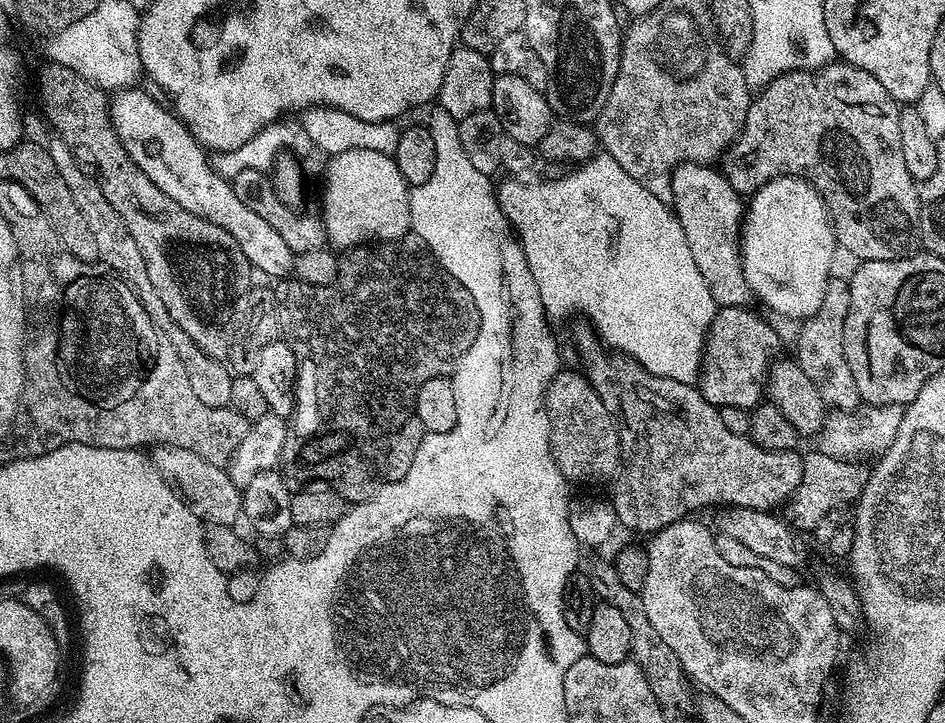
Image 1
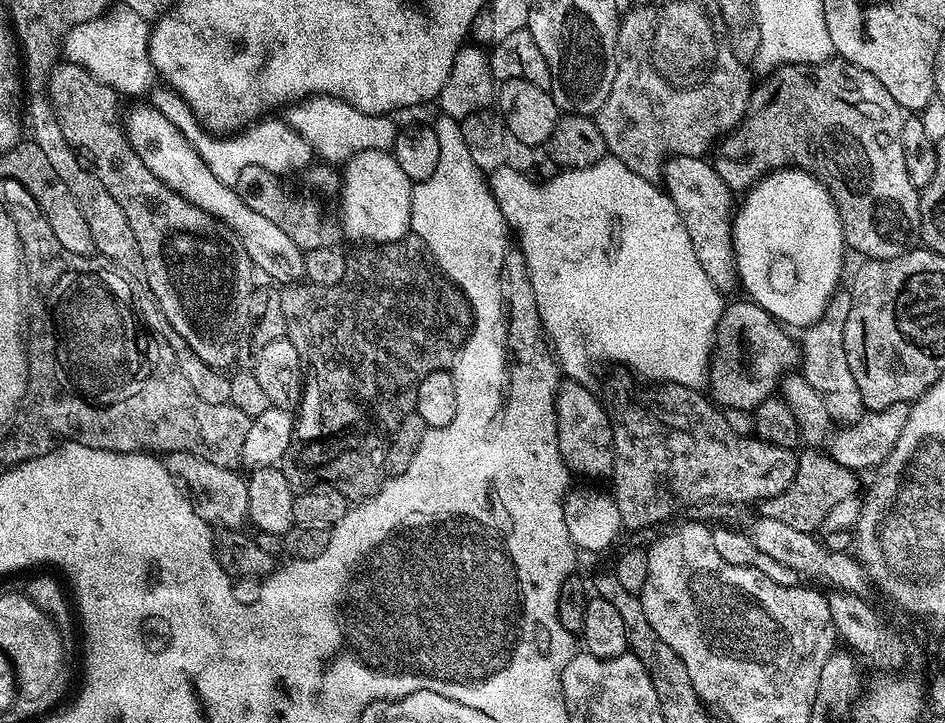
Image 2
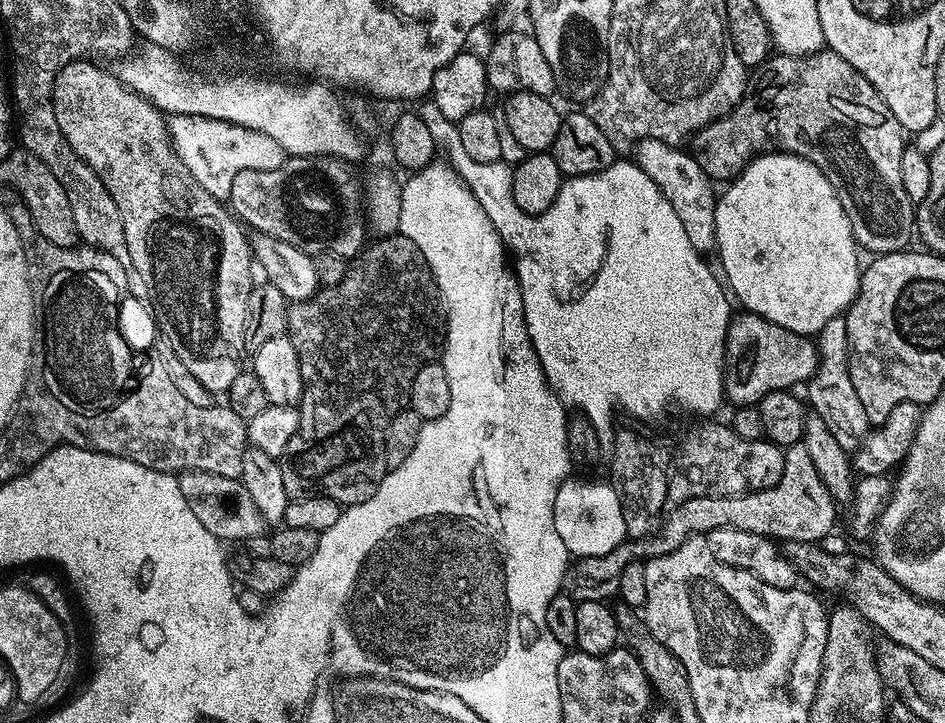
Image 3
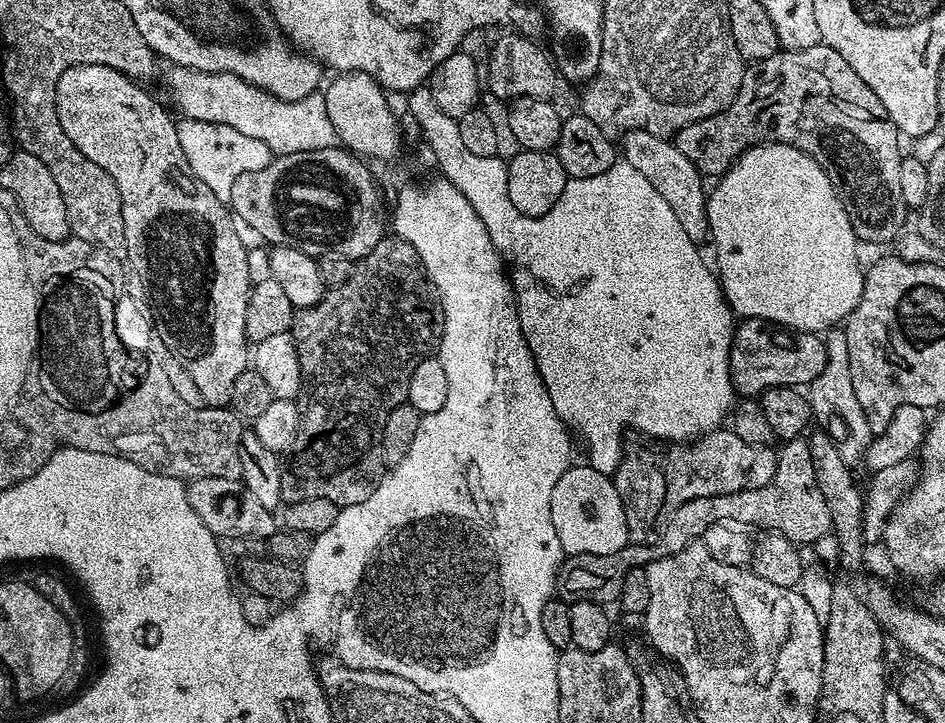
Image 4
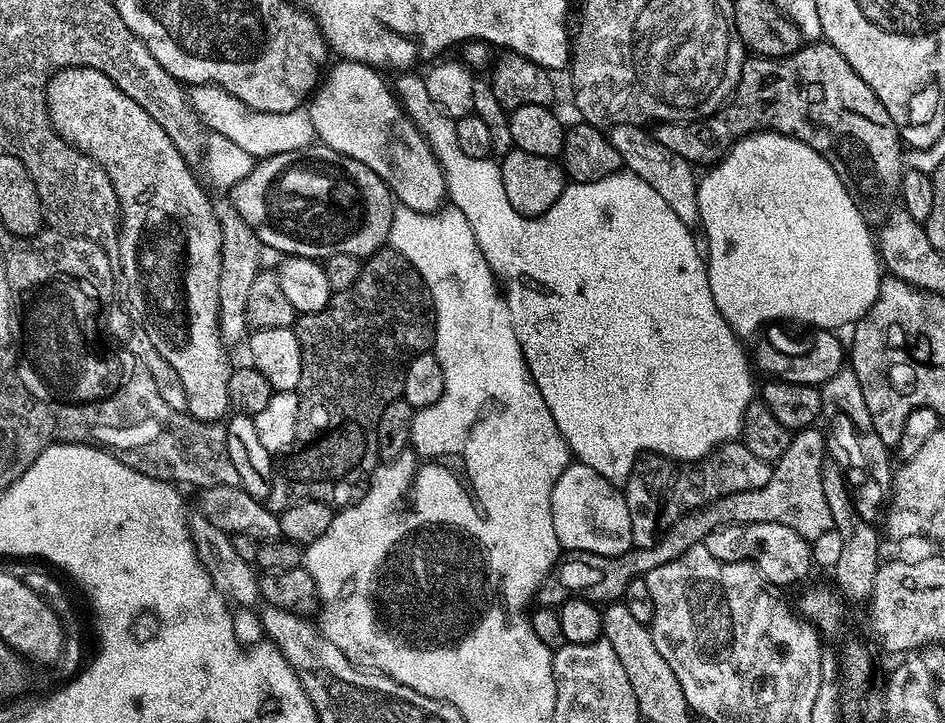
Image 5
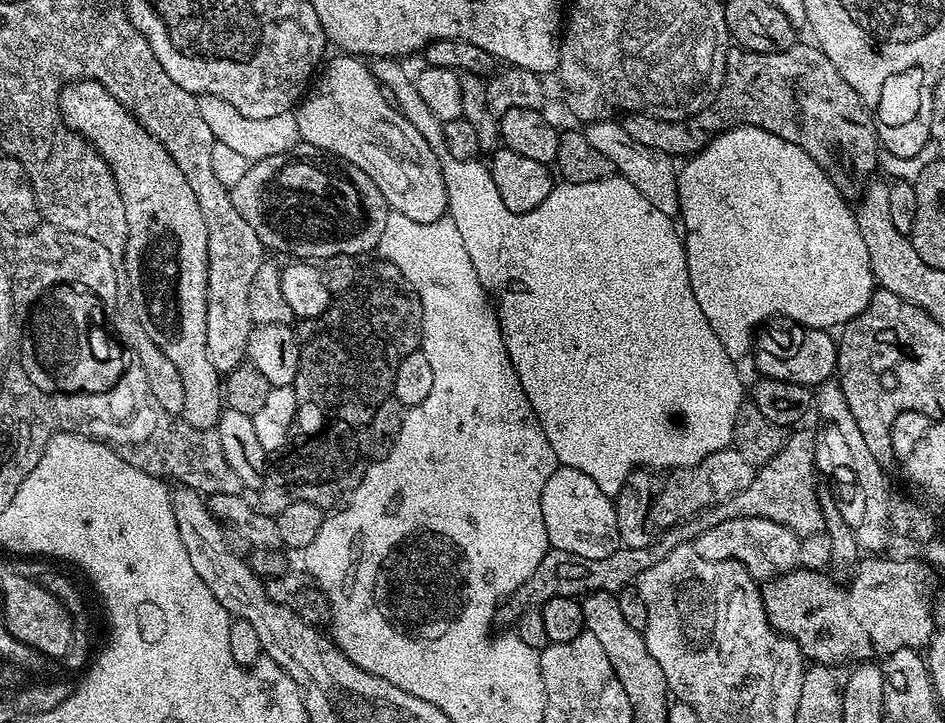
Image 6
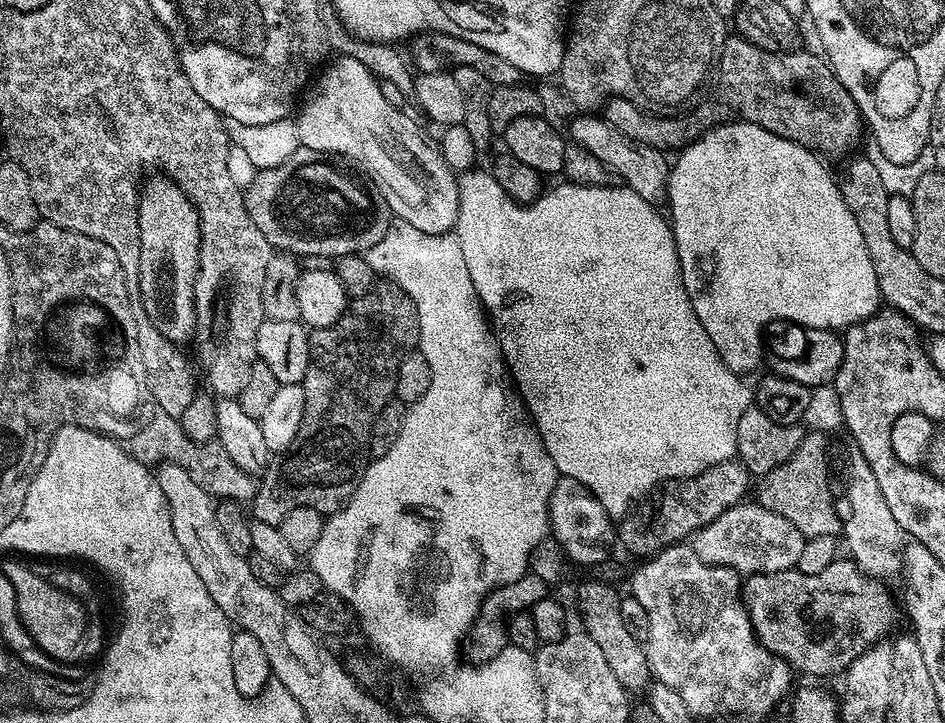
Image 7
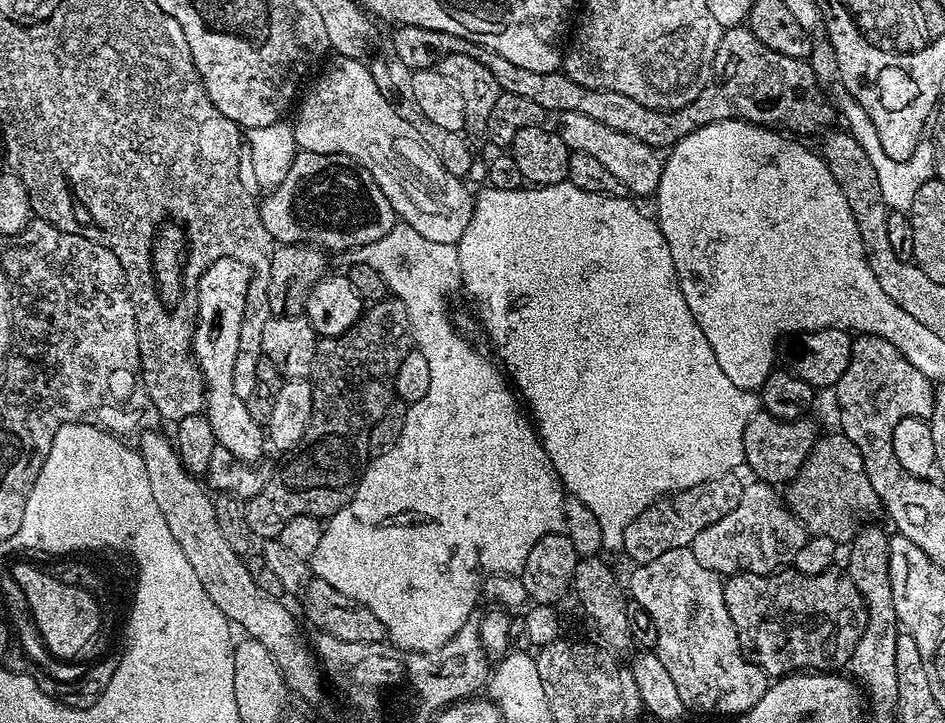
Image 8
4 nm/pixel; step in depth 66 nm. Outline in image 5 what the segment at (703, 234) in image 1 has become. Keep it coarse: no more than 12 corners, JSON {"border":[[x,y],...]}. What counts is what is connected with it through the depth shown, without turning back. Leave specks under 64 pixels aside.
{"border":[[638,124],[610,139],[623,167],[650,182],[689,226],[699,221],[693,165]]}

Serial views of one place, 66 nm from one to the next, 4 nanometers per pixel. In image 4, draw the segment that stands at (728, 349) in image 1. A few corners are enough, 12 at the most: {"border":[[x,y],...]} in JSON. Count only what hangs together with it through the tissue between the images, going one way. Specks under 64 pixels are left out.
{"border":[[744,318],[729,376],[741,397],[807,386],[826,366],[817,333]]}

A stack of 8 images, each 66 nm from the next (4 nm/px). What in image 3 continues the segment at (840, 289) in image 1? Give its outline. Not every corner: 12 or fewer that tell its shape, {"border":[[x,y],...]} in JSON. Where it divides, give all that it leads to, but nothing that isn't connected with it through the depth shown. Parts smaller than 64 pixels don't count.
{"border":[[843,315],[818,333],[806,400],[840,438],[870,431]]}

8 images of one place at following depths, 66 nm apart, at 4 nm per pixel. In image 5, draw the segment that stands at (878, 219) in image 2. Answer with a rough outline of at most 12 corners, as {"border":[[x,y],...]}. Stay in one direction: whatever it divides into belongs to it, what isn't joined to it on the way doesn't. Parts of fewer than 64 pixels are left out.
{"border":[[827,42],[753,55],[721,111],[654,138],[711,166],[753,132],[810,146],[865,217],[902,141]]}

